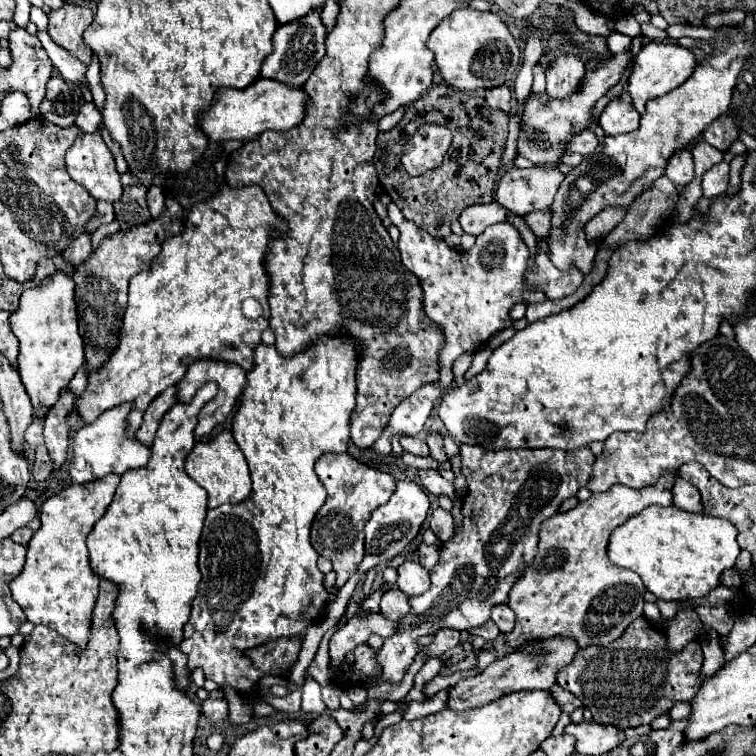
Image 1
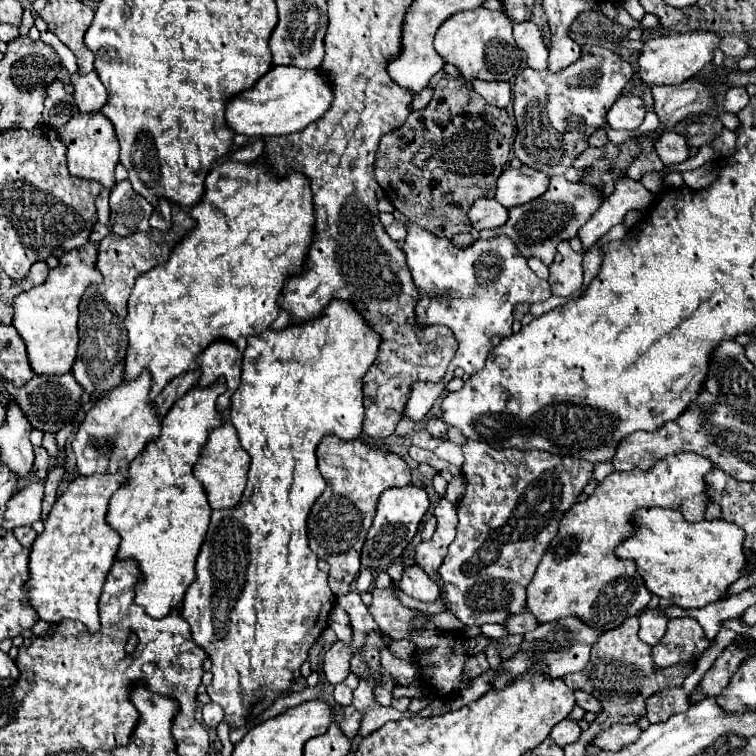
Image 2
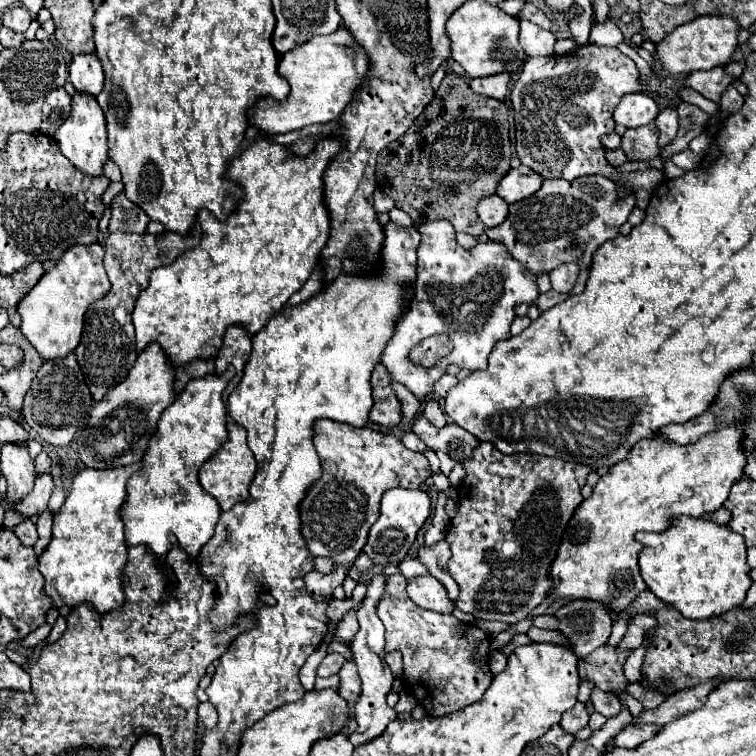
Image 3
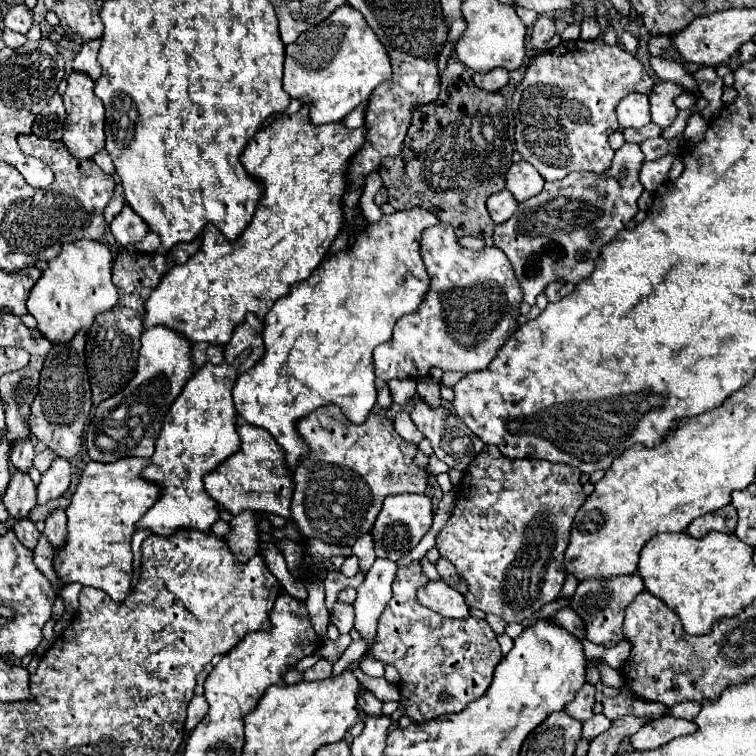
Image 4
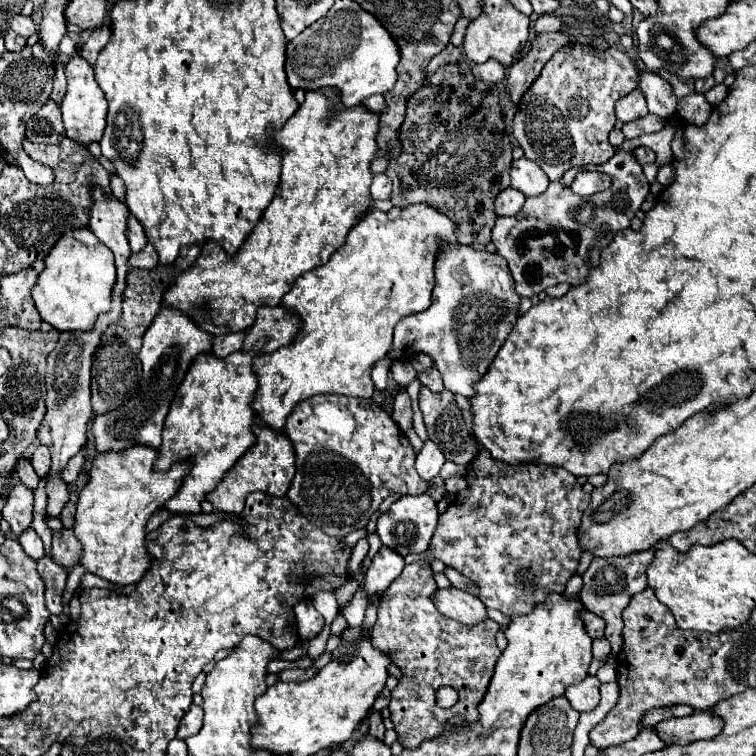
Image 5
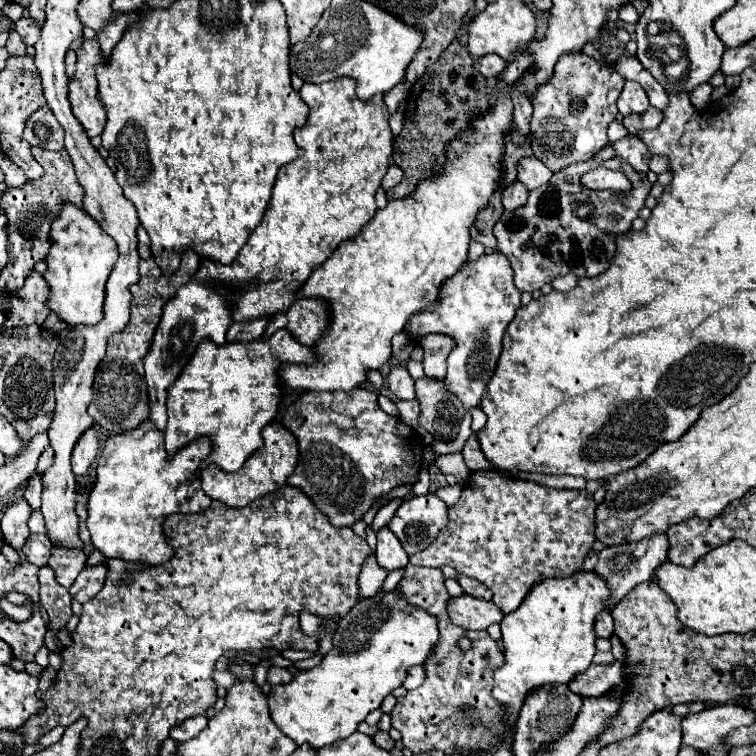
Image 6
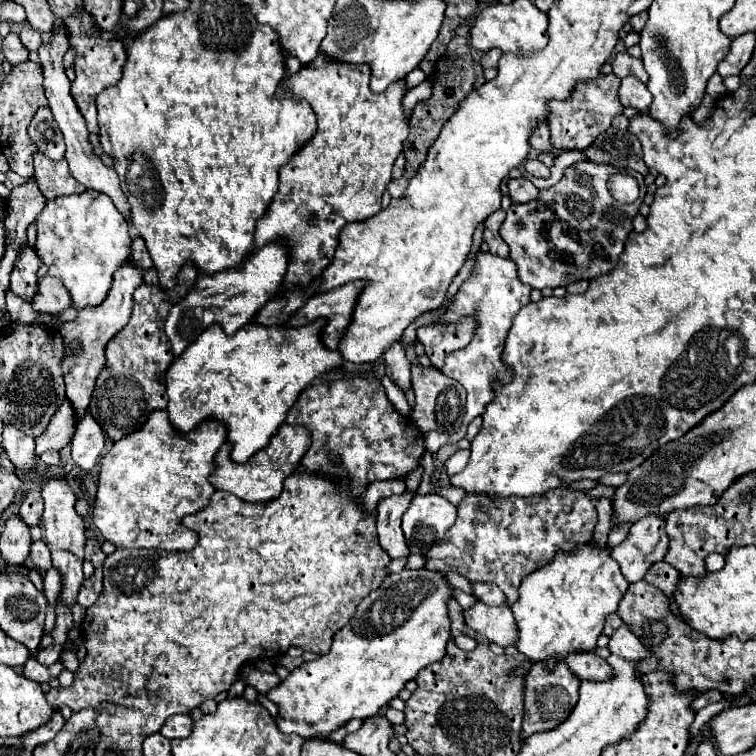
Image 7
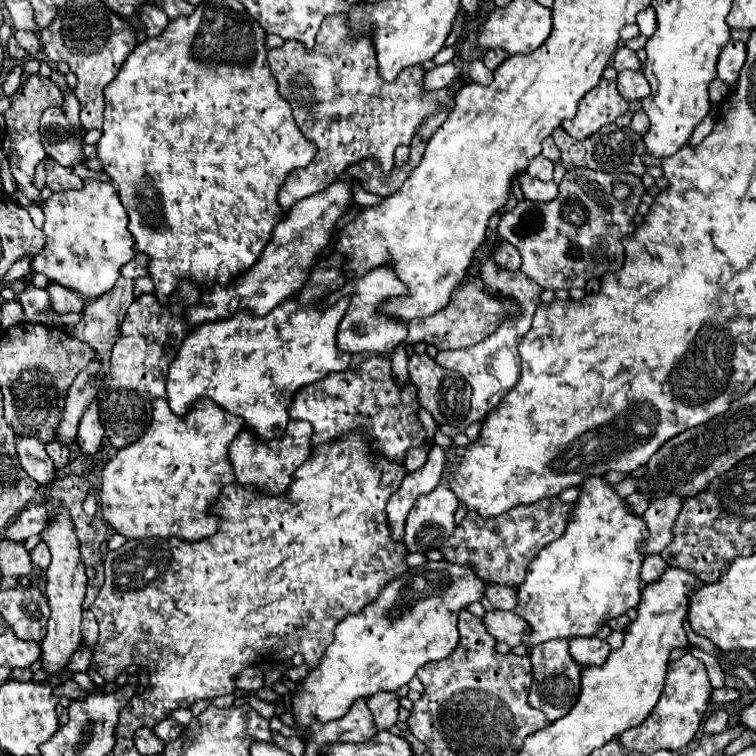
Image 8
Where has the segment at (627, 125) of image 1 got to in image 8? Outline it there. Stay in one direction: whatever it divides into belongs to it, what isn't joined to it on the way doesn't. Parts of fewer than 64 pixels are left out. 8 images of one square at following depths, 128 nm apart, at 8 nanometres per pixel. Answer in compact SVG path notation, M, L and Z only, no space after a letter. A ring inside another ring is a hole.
M626 70L618 74L618 92L624 100L642 100L646 96L650 96L650 86L644 78L642 72L634 72L634 70Z

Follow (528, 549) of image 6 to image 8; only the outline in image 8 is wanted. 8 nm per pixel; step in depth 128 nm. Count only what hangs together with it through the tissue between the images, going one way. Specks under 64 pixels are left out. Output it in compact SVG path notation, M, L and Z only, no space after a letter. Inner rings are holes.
M552 496L536 504L522 504L520 508L512 508L512 512L492 516L492 520L484 520L480 514L468 512L466 518L456 526L454 534L440 546L440 552L446 562L470 566L486 584L518 588L524 582L526 568L534 556L546 544L564 534L572 510L574 504L566 504L558 496Z

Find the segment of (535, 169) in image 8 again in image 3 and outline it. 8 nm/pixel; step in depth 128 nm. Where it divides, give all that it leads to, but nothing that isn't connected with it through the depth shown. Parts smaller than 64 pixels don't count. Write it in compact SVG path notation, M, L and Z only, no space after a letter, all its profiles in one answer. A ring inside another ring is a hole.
M528 166L510 168L508 174L500 180L496 194L504 198L508 204L514 204L540 190L542 182L544 182L542 176L536 176L536 172Z

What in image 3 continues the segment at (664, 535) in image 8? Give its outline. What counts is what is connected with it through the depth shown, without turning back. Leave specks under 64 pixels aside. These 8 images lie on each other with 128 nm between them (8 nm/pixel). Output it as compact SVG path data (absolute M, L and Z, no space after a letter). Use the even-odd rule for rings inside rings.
M574 600L562 606L554 616L558 618L556 630L568 638L570 650L580 660L604 646L612 632L608 608L592 600Z

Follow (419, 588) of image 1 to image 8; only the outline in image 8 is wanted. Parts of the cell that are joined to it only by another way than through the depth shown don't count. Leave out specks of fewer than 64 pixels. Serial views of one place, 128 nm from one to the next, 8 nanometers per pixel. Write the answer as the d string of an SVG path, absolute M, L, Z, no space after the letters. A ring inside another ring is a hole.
M504 610L486 612L482 616L482 622L498 642L506 642L508 646L522 644L520 638L528 628L520 616L516 616L514 612L504 612Z

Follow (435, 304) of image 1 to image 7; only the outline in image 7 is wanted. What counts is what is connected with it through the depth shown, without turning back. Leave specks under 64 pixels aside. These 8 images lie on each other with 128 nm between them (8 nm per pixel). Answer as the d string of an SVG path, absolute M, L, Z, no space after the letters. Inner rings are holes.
M480 252L476 258L474 274L458 288L454 294L452 304L438 320L433 323L456 323L462 317L472 316L476 318L476 332L470 344L462 350L456 350L446 356L446 364L442 372L460 382L466 390L466 412L464 412L464 422L456 434L444 434L444 432L428 432L426 434L426 450L430 454L436 454L438 448L446 444L456 444L466 436L468 424L484 414L486 404L492 402L492 382L498 380L502 384L510 382L510 370L508 366L502 364L502 350L504 350L504 340L510 330L510 324L516 316L516 312L530 302L530 288L524 286L518 276L516 276L516 266L512 264L510 258L500 258L492 256L490 252Z

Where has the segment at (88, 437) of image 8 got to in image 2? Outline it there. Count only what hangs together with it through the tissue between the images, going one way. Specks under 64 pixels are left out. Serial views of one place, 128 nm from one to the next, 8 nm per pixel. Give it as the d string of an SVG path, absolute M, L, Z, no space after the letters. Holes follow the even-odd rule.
M40 480L30 482L24 488L20 488L8 500L2 528L4 530L14 530L16 526L28 526L28 524L40 520L42 496L44 496L44 484Z

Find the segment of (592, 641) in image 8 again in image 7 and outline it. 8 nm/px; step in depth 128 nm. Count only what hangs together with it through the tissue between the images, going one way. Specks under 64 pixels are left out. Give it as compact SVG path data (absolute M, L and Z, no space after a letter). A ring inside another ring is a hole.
M576 652L566 658L568 668L578 680L592 680L592 682L604 682L612 678L612 668L606 660L596 656L594 652Z

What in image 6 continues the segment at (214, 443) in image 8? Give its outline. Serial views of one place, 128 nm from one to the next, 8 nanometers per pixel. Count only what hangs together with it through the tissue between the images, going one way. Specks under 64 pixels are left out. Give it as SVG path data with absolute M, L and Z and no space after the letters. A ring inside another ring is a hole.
M152 422L140 424L136 430L128 434L116 434L106 440L106 446L102 450L102 456L98 458L98 468L96 468L96 484L88 496L88 518L86 518L86 528L90 532L90 542L94 550L102 552L104 558L120 558L124 562L138 562L138 564L164 564L168 558L172 558L174 550L168 548L166 536L162 532L162 522L168 514L174 512L204 512L210 508L210 498L204 494L200 488L200 480L196 478L196 470L200 462L210 454L210 440L200 438L194 440L192 444L184 446L172 460L166 458L164 450L164 434L154 428Z

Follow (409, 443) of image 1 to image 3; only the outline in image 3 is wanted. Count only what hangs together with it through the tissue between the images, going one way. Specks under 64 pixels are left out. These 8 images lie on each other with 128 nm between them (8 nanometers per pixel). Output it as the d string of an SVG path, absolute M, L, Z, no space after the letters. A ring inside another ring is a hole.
M424 416L416 418L412 432L428 448L442 450L442 452L446 452L448 456L452 456L458 462L468 458L474 452L474 448L478 446L478 440L470 432L464 432L464 428L460 428L454 423L446 424L442 428L436 428Z

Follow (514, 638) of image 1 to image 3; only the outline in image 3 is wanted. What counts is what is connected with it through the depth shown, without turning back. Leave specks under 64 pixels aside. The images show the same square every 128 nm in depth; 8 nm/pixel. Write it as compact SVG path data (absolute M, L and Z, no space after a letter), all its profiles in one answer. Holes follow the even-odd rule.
M728 426L728 428L720 428L720 430L714 432L714 434L706 434L706 436L702 436L696 444L688 444L688 446L678 446L678 444L674 444L674 442L664 442L664 440L660 440L660 438L644 438L644 440L640 440L640 444L636 444L636 446L628 452L626 460L622 460L620 464L612 466L610 472L604 474L604 476L598 480L598 484L594 486L592 496L586 498L586 500L576 508L572 520L568 522L568 528L564 530L560 548L558 548L558 552L556 552L556 560L552 562L552 568L550 568L552 582L554 582L554 590L548 592L546 598L548 598L548 600L564 600L564 602L572 602L572 600L594 600L594 602L604 604L612 614L624 612L624 608L628 608L628 604L632 604L632 600L636 600L636 596L638 596L640 592L646 590L646 584L644 584L644 580L642 580L642 576L640 576L640 572L638 572L640 544L634 540L634 534L636 534L636 532L664 532L664 530L668 528L670 520L676 518L676 516L682 516L682 514L684 514L684 516L700 518L702 514L710 514L710 512L718 510L718 508L726 502L728 492L730 492L730 486L732 486L738 478L742 478L742 470L744 470L744 464L746 464L746 458L744 458L744 454L742 454L742 446L740 446L742 438L744 438L744 434L742 434L742 430L740 430L738 426Z

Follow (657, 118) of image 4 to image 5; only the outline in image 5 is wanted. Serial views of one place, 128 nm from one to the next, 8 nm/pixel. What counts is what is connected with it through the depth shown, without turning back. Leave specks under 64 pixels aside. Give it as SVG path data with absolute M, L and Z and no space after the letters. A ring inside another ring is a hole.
M640 72L640 86L638 88L646 96L650 114L656 114L662 120L674 116L678 98L674 98L672 86L664 78L656 76L654 72Z

